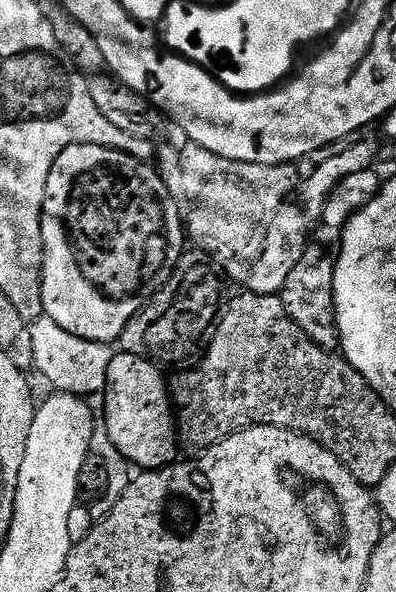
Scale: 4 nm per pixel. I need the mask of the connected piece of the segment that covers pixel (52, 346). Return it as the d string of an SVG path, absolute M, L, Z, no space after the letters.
M44 317L32 324L32 328L31 341L35 344L33 362L36 370L41 370L42 377L53 386L53 389L66 395L76 395L78 397L100 396L104 392L109 366L115 354L112 346L96 343L95 341L87 341L83 337L75 337L75 333L67 333L62 327L55 325L55 321Z

